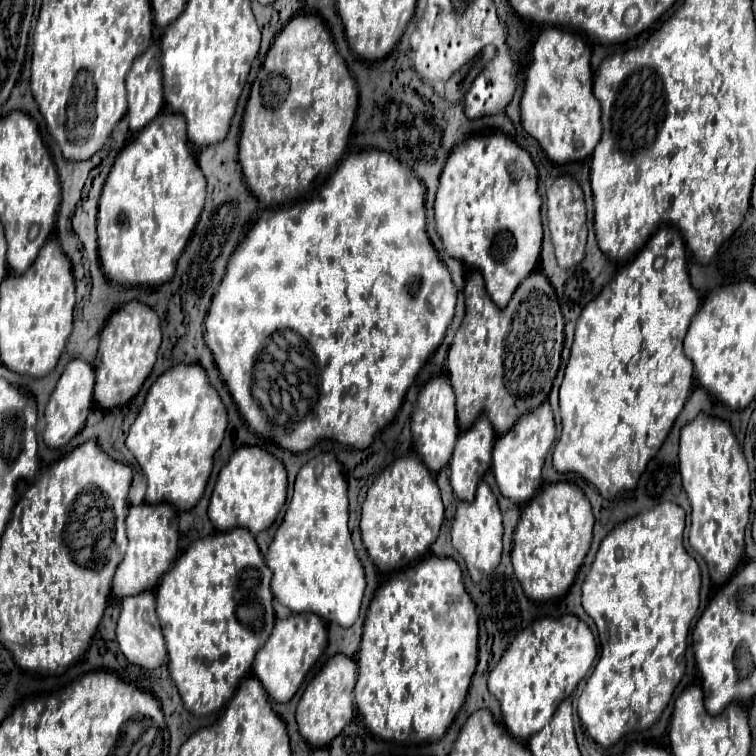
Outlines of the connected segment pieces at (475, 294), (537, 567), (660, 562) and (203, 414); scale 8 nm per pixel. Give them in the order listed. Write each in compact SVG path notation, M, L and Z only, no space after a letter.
M474 271L468 277L464 287L464 297L466 297L466 317L460 329L456 331L454 343L448 351L448 373L456 393L458 423L462 429L468 429L476 423L478 417L484 415L492 423L494 431L498 435L504 435L512 429L512 425L522 415L534 411L546 401L560 367L560 355L564 343L564 317L560 313L560 305L556 301L556 293L550 281L540 271L534 271L530 277L526 277L520 283L508 307L504 309L498 309L492 303L490 295L486 293L484 279L478 271Z
M574 483L546 485L522 507L514 531L512 565L516 579L530 601L544 603L568 593L590 549L592 525L594 515L590 503Z
M660 503L610 531L582 585L582 607L594 619L600 637L600 659L578 699L578 717L592 741L612 747L630 731L650 729L672 699L686 669L686 639L700 603L700 567L684 549L684 509L676 503Z
M180 363L160 375L150 387L146 403L126 437L126 447L148 479L146 503L168 503L182 511L196 507L210 479L214 453L224 439L226 425L226 407L208 383L202 365Z

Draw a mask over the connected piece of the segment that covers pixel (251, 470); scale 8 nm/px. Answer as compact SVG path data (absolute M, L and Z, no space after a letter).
M240 447L232 453L228 463L222 467L210 505L208 517L216 531L230 531L236 527L248 529L258 535L272 527L280 509L286 503L286 469L280 459L258 447Z

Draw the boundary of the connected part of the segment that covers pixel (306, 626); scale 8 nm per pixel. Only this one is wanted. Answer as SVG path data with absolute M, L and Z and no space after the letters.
M304 613L304 615L290 615L288 619L280 619L276 621L270 639L256 653L254 675L258 677L258 681L262 683L262 687L266 689L272 701L288 703L300 689L302 681L306 679L306 673L324 653L326 645L328 645L326 623L318 615Z

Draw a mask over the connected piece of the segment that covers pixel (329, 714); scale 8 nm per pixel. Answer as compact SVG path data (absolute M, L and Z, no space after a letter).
M334 655L322 671L308 683L298 707L296 721L300 735L312 749L324 749L354 717L354 685L356 685L356 663L346 655Z

